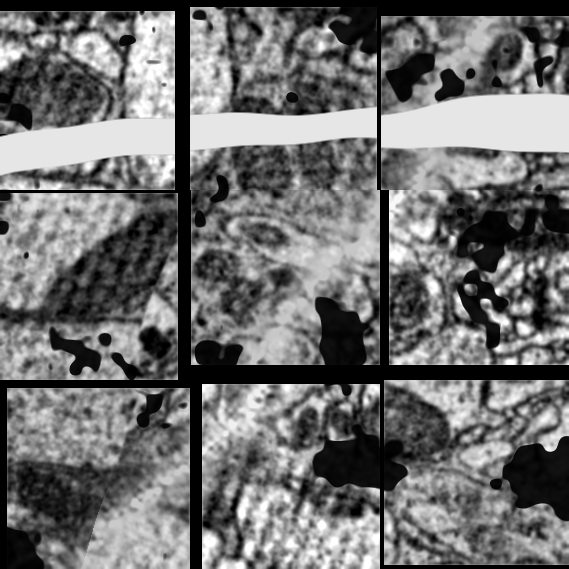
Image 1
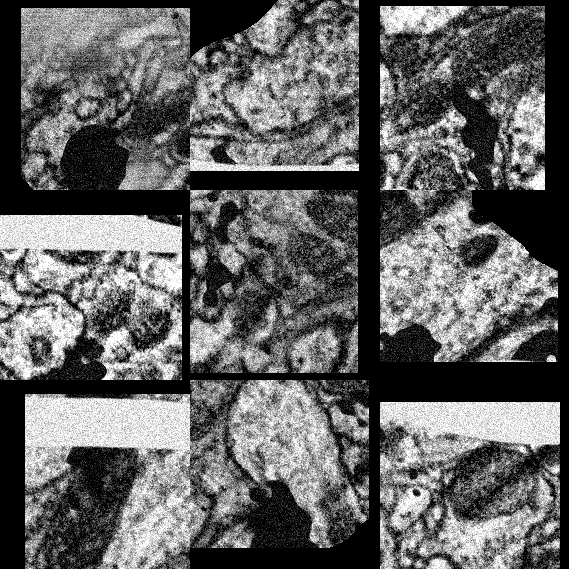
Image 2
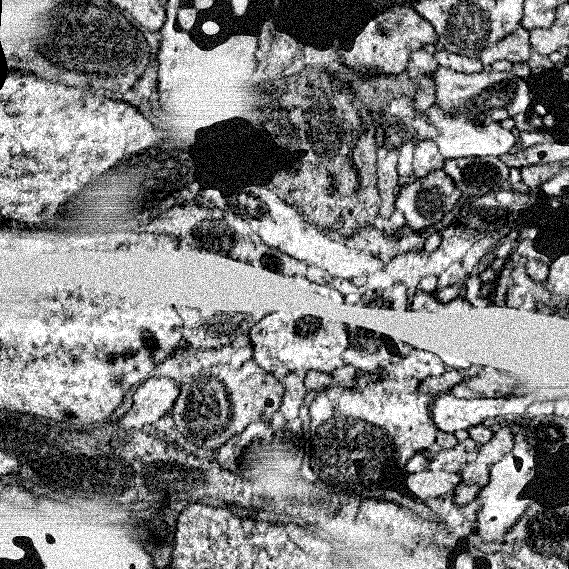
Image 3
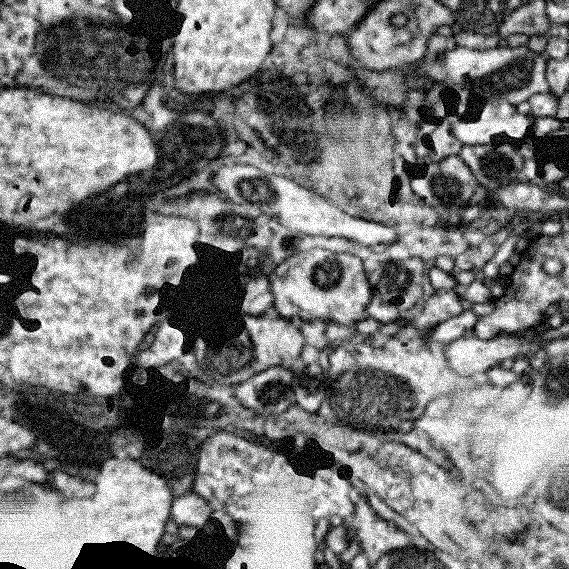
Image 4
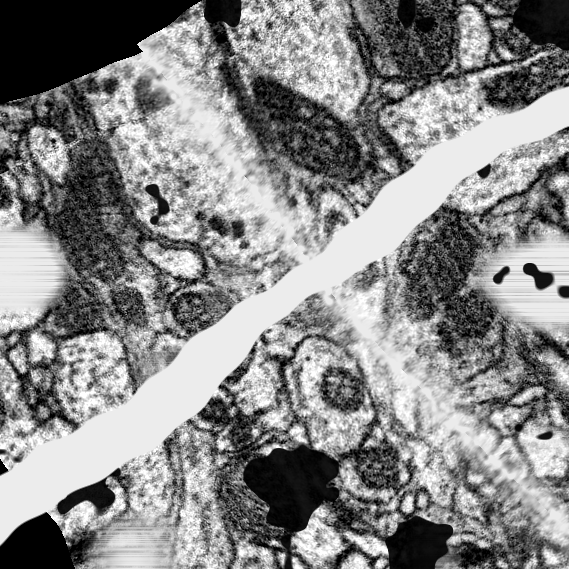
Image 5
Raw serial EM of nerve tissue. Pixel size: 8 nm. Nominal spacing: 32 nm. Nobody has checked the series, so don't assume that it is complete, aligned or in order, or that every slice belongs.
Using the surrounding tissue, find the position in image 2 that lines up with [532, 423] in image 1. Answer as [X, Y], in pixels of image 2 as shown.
[391, 568]

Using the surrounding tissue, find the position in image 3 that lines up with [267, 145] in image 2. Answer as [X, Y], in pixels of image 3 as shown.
[333, 529]

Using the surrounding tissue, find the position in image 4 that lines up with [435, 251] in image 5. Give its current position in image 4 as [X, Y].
[272, 117]

